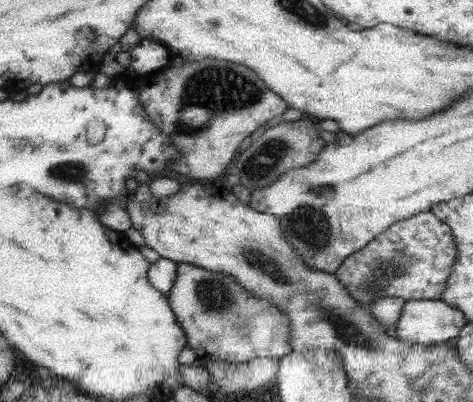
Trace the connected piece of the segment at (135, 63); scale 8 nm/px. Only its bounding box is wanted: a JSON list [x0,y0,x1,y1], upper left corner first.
[129,38,173,76]

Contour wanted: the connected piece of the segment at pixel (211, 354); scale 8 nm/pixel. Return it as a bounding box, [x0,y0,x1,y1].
[167,263,291,362]

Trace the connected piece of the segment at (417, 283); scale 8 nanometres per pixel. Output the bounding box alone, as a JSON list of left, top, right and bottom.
[333,211,456,314]

